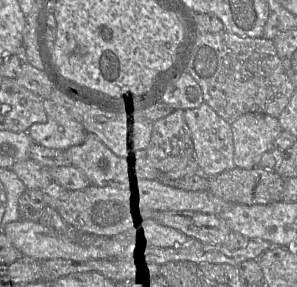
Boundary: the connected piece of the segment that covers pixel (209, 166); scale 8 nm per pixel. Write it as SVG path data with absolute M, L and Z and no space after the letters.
M207 103L184 111L199 170L213 177L235 168L234 142L231 125Z

